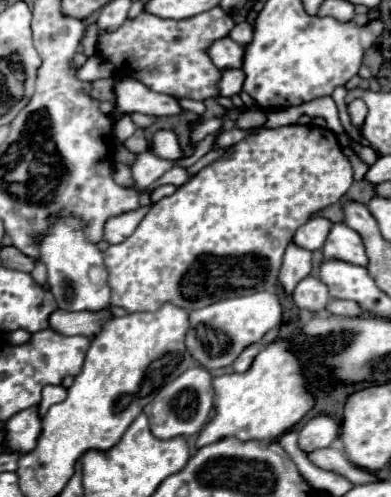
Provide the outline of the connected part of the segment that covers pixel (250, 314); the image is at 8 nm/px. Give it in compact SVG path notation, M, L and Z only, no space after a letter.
M261 291L249 297L235 297L235 299L223 299L219 303L213 303L211 307L203 307L199 311L189 313L189 331L187 331L187 349L191 351L191 357L205 369L219 369L231 365L239 353L251 345L261 341L261 337L277 327L277 323L283 317L281 303L277 303L279 297L269 291Z

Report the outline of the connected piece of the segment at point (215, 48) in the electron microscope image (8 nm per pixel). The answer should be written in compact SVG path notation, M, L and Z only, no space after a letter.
M229 37L211 43L211 47L207 47L207 55L211 55L211 61L219 69L227 69L227 67L241 69L243 65L243 45L235 43Z

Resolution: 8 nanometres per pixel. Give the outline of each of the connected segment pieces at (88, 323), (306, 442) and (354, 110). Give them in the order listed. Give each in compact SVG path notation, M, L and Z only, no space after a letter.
M57 309L51 317L51 329L63 333L63 335L85 335L95 337L99 333L99 327L107 319L111 319L111 311L63 311Z
M317 415L301 427L299 447L305 453L319 447L329 447L331 441L337 437L337 433L339 433L339 425L331 415Z
M361 99L351 101L351 103L349 103L349 115L351 115L353 125L357 125L357 127L359 127L359 125L363 123L365 115L367 115L367 105L365 105Z

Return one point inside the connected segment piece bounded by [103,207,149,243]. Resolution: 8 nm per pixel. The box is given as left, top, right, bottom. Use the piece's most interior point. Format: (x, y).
(117, 229)

